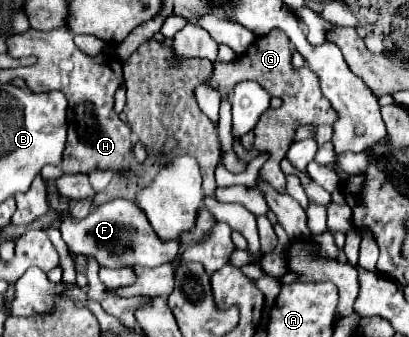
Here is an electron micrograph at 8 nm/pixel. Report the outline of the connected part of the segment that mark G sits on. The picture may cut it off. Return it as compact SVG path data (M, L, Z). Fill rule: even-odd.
M273 29L269 35L265 37L257 37L255 43L233 63L215 63L215 73L209 81L211 87L215 87L221 97L227 97L231 93L231 87L243 79L253 79L257 81L269 95L277 95L283 99L281 107L269 108L263 117L259 119L259 123L255 125L255 147L257 149L267 149L269 151L269 159L267 163L261 167L261 177L277 191L277 193L285 193L285 173L279 169L281 159L285 157L289 145L293 143L295 131L299 125L329 125L333 127L335 121L339 119L337 111L331 107L331 103L323 97L321 93L321 85L319 79L313 71L309 71L307 67L295 69L293 67L293 47L289 37L279 31Z

